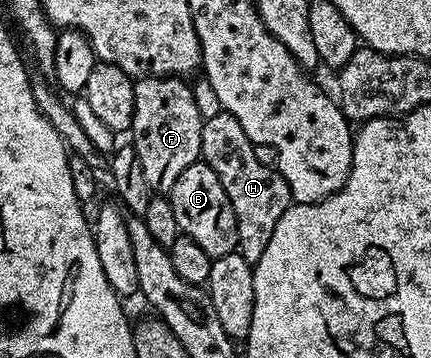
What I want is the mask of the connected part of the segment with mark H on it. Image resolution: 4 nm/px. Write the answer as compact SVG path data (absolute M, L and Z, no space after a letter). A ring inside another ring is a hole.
M224 112L204 119L201 123L201 157L219 176L219 184L223 184L223 192L227 192L227 200L231 200L231 208L237 221L237 250L248 262L258 263L271 240L271 232L275 232L275 224L289 211L293 202L293 194L289 185L281 179L272 165L261 162L258 147L239 128L239 120Z

